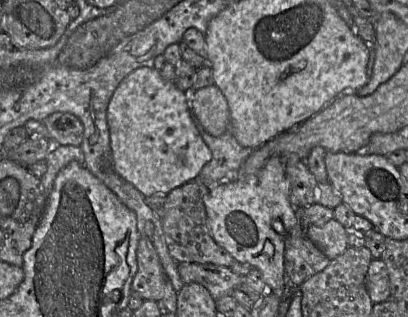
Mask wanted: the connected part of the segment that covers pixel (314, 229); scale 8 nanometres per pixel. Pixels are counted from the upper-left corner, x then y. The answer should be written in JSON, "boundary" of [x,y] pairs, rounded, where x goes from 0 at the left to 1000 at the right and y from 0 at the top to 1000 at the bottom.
{"boundary":[[[826,694],[775,713],[757,710],[755,751],[809,817],[836,804],[853,779],[853,726]]]}

